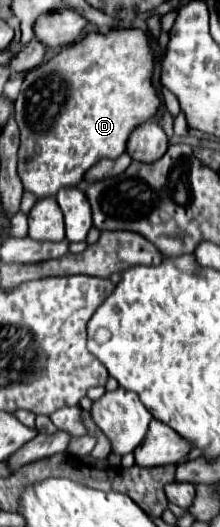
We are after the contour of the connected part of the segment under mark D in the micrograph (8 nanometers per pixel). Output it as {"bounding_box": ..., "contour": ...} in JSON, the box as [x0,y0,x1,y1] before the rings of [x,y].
{"bounding_box":[16,29,160,199],"contour":[[[112,29],[106,35],[88,33],[82,41],[64,47],[50,61],[26,73],[16,99],[16,123],[20,129],[18,175],[24,189],[38,199],[52,197],[60,187],[78,187],[90,167],[100,159],[118,159],[134,127],[148,121],[160,105],[152,85],[152,49],[140,29]]]}

